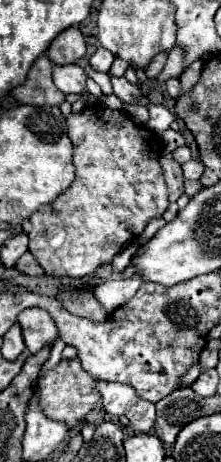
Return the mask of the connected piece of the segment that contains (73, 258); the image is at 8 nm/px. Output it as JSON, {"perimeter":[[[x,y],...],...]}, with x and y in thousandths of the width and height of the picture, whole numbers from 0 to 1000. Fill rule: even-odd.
{"perimeter":[[[380,229],[371,242],[326,242],[308,255],[308,294],[335,312],[335,364],[344,364],[344,385],[290,411],[281,424],[262,424],[244,437],[181,446],[145,468],[136,468],[136,545],[154,550],[163,567],[190,576],[190,584],[217,597],[389,597],[425,593],[443,576],[507,567],[525,545],[588,524],[615,519],[670,476],[688,472],[733,472],[742,455],[760,450],[760,416],[751,416],[751,394],[733,381],[724,364],[724,325],[733,312],[724,303],[688,294],[688,286],[652,273],[606,268],[606,260],[552,242],[552,238],[507,238],[471,229]]]}

